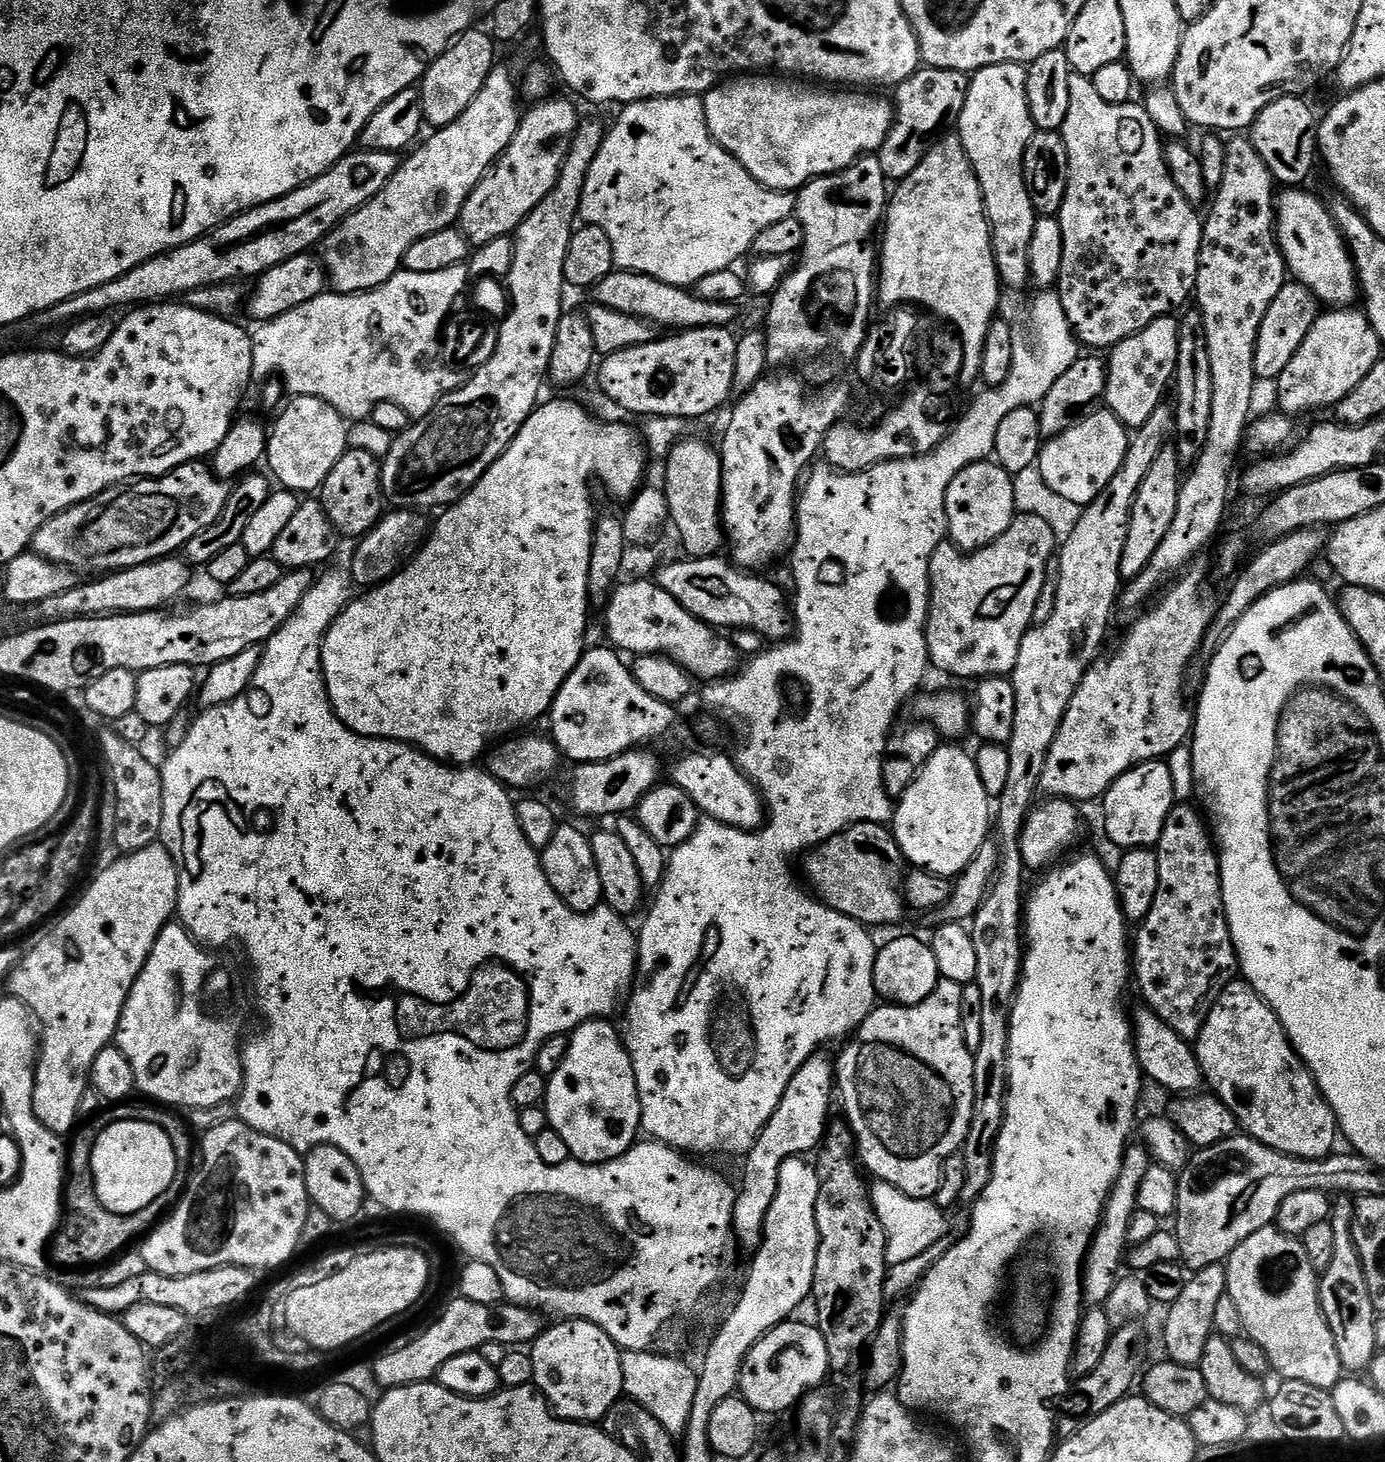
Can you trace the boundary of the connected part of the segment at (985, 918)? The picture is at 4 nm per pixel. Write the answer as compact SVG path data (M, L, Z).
M1162 402L1152 411L1150 414L1150 418L1146 418L1145 420L1140 421L1138 427L1131 433L1130 439L1128 441L1128 449L1126 450L1126 458L1122 462L1122 466L1118 466L1118 474L1114 474L1114 478L1110 478L1110 482L1106 486L1106 490L1102 490L1102 494L1098 494L1098 498L1094 498L1094 502L1090 505L1087 505L1083 509L1084 512L1080 516L1080 521L1077 522L1076 525L1072 528L1072 533L1069 534L1068 537L1063 537L1062 543L1059 545L1058 548L1058 563L1061 568L1061 581L1058 582L1058 590L1057 590L1057 601L1054 602L1054 610L1053 614L1051 614L1050 618L1046 620L1046 622L1042 622L1041 624L1037 624L1028 629L1028 633L1024 635L1022 638L1022 646L1018 650L1018 658L1016 659L1016 669L1010 673L1010 679L1012 685L1014 686L1014 694L1016 695L1016 710L1014 716L1014 726L1013 726L1013 734L1011 734L1011 738L1008 743L1008 757L1010 758L1010 775L1007 778L1006 787L1002 793L998 797L998 801L996 804L996 831L998 830L998 834L1000 836L1000 840L998 839L998 847L1001 851L1001 861L1000 861L1000 871L997 873L996 879L993 881L993 886L990 890L989 896L987 899L984 900L984 904L982 907L974 915L971 924L970 924L970 931L972 933L972 941L974 942L974 950L975 954L977 955L978 961L978 974L976 975L976 979L974 983L980 988L980 992L982 994L982 1006L981 1006L981 1044L980 1048L976 1051L975 1055L975 1110L972 1115L972 1122L971 1126L967 1128L965 1133L965 1142L964 1147L962 1149L962 1153L965 1160L965 1168L967 1170L967 1177L965 1179L965 1186L962 1188L960 1192L960 1196L958 1198L959 1203L962 1204L972 1204L975 1203L977 1197L980 1196L982 1190L986 1188L989 1184L989 1178L992 1177L992 1151L995 1148L995 1141L997 1138L997 1134L1000 1133L1000 1128L1004 1122L1004 1101L1007 1099L1007 1060L1008 1060L1008 1026L1011 1023L1011 1013L1009 1012L1008 1007L1015 1001L1015 994L1016 990L1019 987L1020 981L1020 974L1022 971L1022 913L1024 910L1024 900L1020 894L1022 892L1022 876L1026 874L1026 869L1024 866L1024 860L1021 858L1020 852L1020 832L1024 826L1024 822L1029 815L1031 806L1030 802L1034 796L1036 795L1037 790L1039 789L1039 780L1041 778L1041 774L1045 768L1045 760L1049 754L1049 748L1053 744L1054 738L1057 736L1057 731L1060 729L1061 720L1066 714L1066 710L1070 706L1070 702L1074 698L1074 694L1076 693L1076 688L1082 682L1082 678L1088 672L1088 669L1092 667L1094 661L1101 655L1100 652L1100 643L1104 640L1104 635L1108 632L1108 619L1112 616L1112 607L1115 609L1118 604L1118 597L1122 591L1122 577L1120 575L1120 563L1122 562L1122 554L1124 553L1124 547L1126 546L1126 534L1128 533L1128 527L1130 526L1130 514L1132 513L1132 507L1134 506L1134 498L1138 494L1138 486L1142 486L1142 482L1146 478L1146 474L1150 474L1150 466L1154 466L1154 462L1160 457L1161 452L1165 451L1166 445L1164 444L1167 442L1169 443L1170 440L1170 433L1173 431L1174 428L1174 408L1171 403Z

